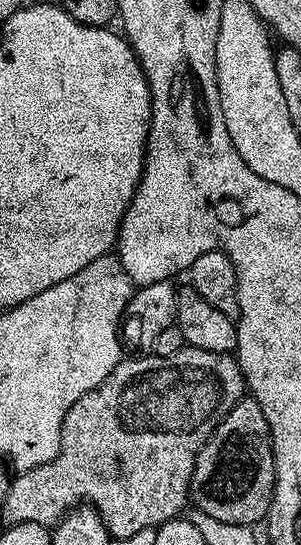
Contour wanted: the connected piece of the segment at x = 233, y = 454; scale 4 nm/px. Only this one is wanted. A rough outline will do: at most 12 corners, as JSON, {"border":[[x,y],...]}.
{"border":[[251,398],[222,417],[194,462],[190,500],[256,526],[276,471]]}

